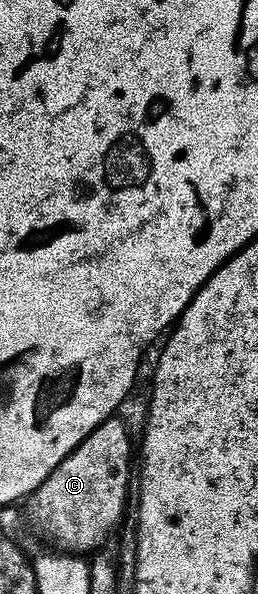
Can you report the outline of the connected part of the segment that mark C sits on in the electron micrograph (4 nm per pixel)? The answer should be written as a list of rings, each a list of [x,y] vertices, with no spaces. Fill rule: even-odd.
[[[111,418],[100,422],[48,478],[31,492],[28,497],[30,503],[30,520],[38,527],[38,532],[59,553],[62,554],[94,554],[98,548],[118,528],[122,520],[122,511],[126,508],[126,487],[130,484],[130,432],[126,424],[119,418]]]

